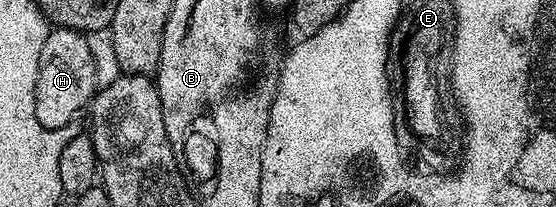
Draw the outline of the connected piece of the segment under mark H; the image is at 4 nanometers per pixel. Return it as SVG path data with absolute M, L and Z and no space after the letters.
M53 27L49 31L42 46L40 65L37 70L37 89L39 91L39 117L47 125L64 124L68 116L76 111L76 108L87 109L92 103L92 97L98 91L94 58L91 56L90 46L87 45L87 35L75 32L72 28Z

